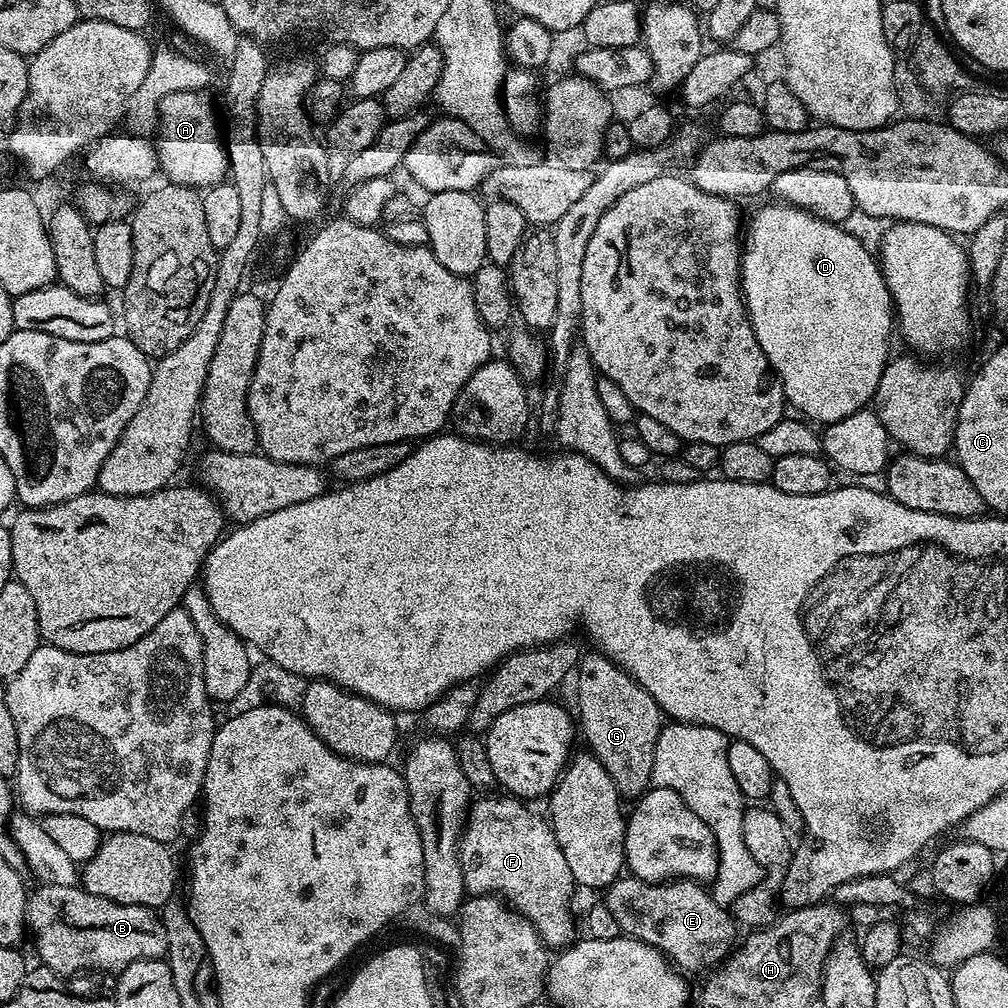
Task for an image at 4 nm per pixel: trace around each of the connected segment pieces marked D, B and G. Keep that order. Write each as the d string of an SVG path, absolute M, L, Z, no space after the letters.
M779 202L771 203L772 204L766 205L765 208L758 209L757 212L753 214L752 221L750 221L749 224L747 221L746 224L746 235L742 240L742 259L740 261L740 278L742 281L742 291L744 293L744 304L748 307L748 316L752 319L754 334L758 338L758 346L762 346L762 350L766 354L771 371L775 373L780 383L784 386L785 401L787 401L791 407L793 404L793 406L800 411L797 413L799 413L801 417L807 418L809 421L815 422L817 425L827 426L829 424L833 424L834 422L838 422L842 418L846 418L850 414L867 409L869 405L875 401L876 391L878 390L878 382L882 378L882 370L886 365L888 365L888 361L890 359L890 353L888 353L888 343L890 343L892 340L892 332L894 336L894 305L892 302L892 295L890 294L890 290L884 281L884 274L880 271L877 257L873 255L873 253L868 252L866 250L866 246L862 246L862 242L858 242L858 238L853 238L850 234L846 234L846 230L843 228L843 226L826 222L814 214L802 211L800 208L792 208L789 204L781 204Z
M40 884L37 889L28 898L26 928L30 933L30 940L32 936L36 943L39 963L61 978L72 976L75 972L88 972L91 968L96 972L118 974L126 966L130 966L130 962L158 960L167 953L164 922L153 909L110 902L106 898L90 894L82 886Z
M592 650L592 653L585 655L581 659L578 665L578 671L575 673L576 676L576 708L575 711L578 713L578 728L584 731L584 736L588 739L587 747L590 749L593 756L598 758L598 762L602 762L602 766L606 766L606 774L610 774L611 781L614 782L615 788L620 793L623 799L636 800L644 794L651 787L652 771L654 770L654 752L655 744L658 742L660 730L662 727L662 713L658 702L654 702L654 698L640 685L634 677L628 673L625 668L619 668L616 663L613 662L609 656L601 654L599 651Z

